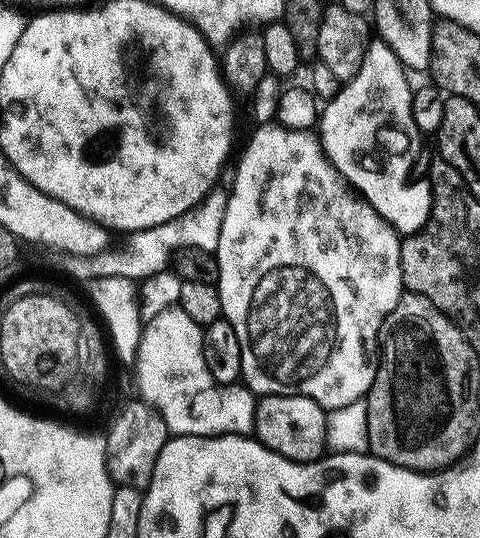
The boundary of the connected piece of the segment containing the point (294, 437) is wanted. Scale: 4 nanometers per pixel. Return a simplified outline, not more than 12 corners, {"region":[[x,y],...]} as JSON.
{"region":[[305,395],[260,396],[253,436],[290,461],[327,449],[327,414]]}

